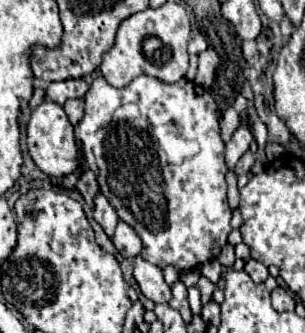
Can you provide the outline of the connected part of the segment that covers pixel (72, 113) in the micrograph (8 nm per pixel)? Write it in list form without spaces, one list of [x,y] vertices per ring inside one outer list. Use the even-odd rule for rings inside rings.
[[[69,99],[65,105],[63,105],[71,125],[77,125],[83,117],[83,99]]]

